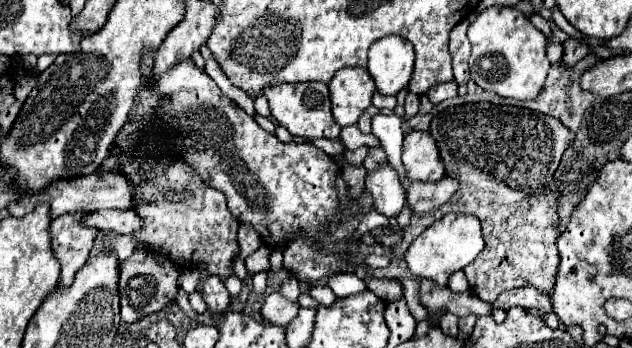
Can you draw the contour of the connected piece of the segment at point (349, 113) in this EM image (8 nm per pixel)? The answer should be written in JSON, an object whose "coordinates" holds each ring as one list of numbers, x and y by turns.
{"coordinates":[[342,68,330,80,332,114,340,126,352,126,372,104,376,92,372,76,364,68]]}

